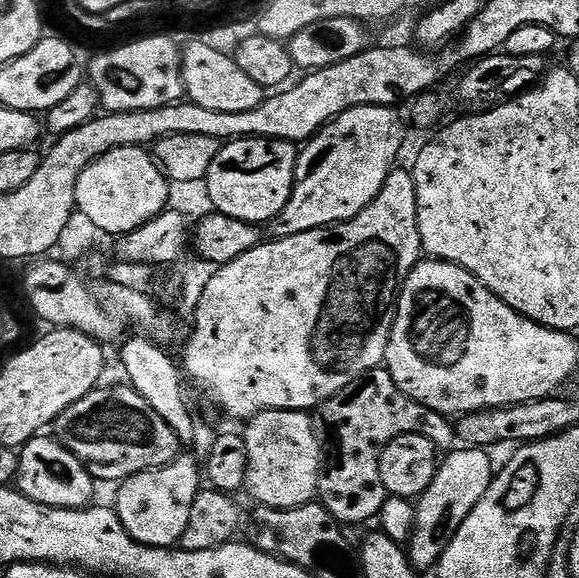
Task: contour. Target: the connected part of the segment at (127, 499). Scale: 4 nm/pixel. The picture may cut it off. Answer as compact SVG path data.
M180 457L164 467L130 475L118 487L113 509L131 536L147 547L175 547L183 538L185 525L189 525L189 512L201 489L201 467Z

